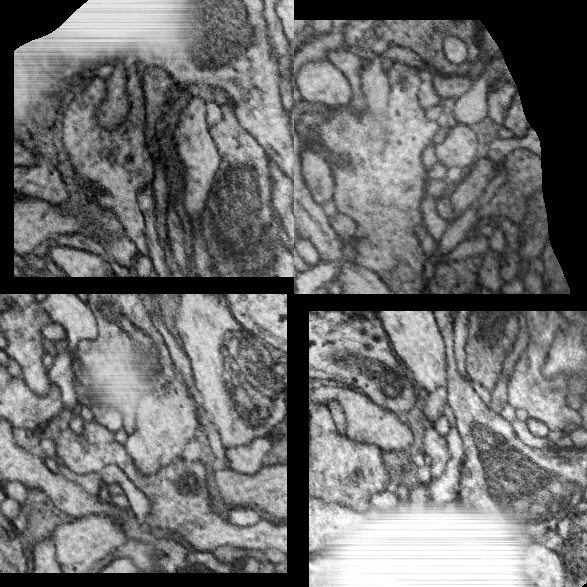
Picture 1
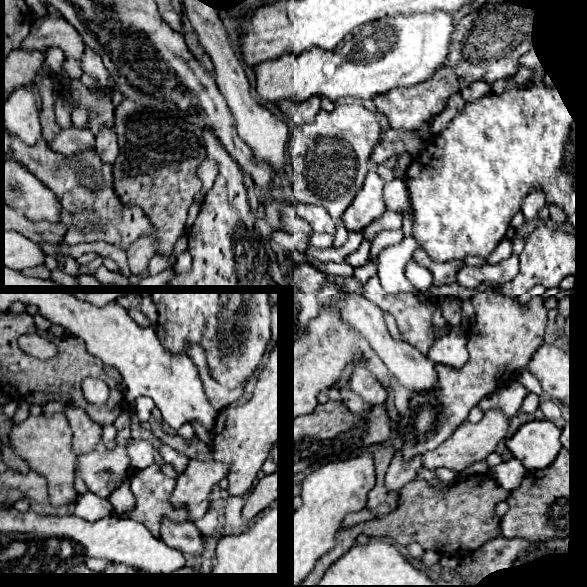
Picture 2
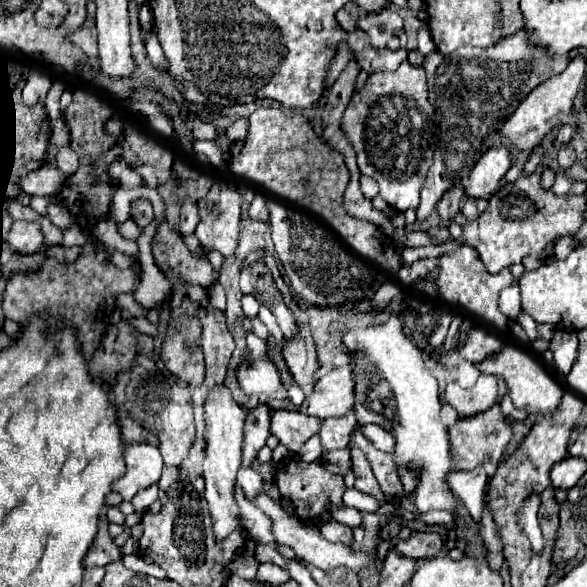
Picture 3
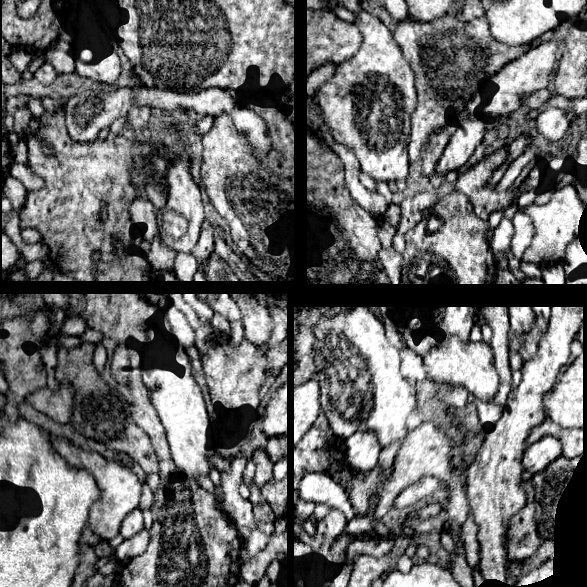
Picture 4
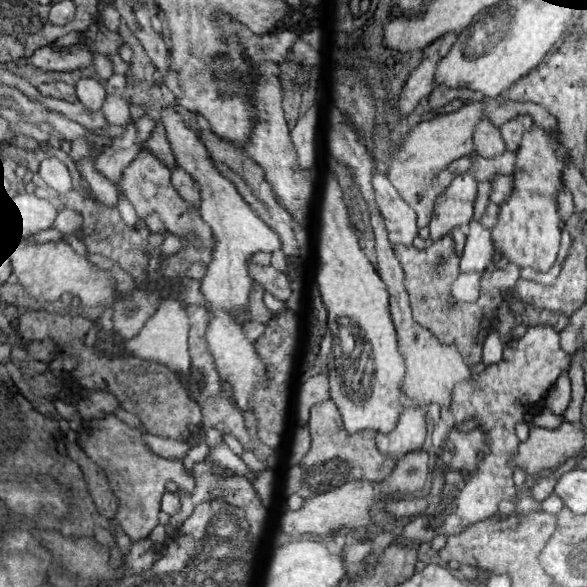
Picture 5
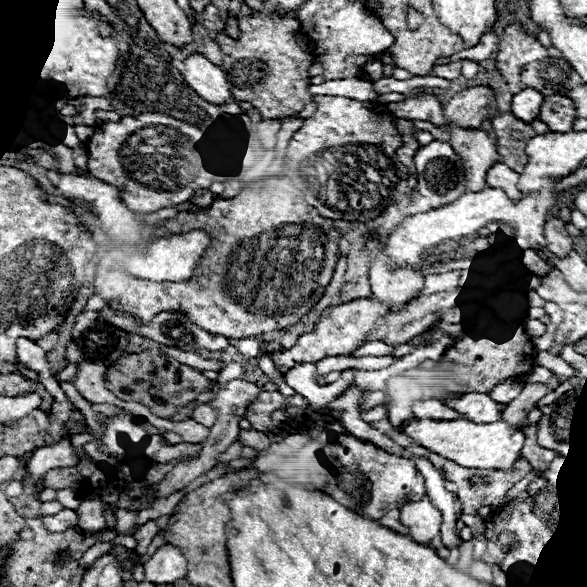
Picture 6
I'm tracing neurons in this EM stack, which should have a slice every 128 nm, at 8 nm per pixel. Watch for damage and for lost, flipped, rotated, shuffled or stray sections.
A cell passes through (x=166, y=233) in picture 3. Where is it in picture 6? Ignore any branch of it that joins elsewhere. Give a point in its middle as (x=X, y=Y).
(x=254, y=439)

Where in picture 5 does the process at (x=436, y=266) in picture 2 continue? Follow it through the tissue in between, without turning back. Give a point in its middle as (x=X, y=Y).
(x=430, y=273)

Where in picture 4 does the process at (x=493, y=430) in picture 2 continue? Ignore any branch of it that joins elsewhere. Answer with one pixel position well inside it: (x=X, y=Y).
(x=571, y=404)

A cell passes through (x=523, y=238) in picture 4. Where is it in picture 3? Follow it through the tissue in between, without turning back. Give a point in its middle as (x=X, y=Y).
(x=529, y=324)

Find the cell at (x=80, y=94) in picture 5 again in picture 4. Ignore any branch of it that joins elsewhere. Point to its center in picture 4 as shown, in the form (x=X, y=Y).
(x=46, y=74)

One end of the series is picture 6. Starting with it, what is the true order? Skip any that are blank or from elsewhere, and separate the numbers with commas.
6, 3, 4, 1, 5, 2

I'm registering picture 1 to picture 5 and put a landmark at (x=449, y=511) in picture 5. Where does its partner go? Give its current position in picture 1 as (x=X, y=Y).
(x=233, y=526)

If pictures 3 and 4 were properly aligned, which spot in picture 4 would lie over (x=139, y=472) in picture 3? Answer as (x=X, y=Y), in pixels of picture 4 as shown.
(x=125, y=503)

